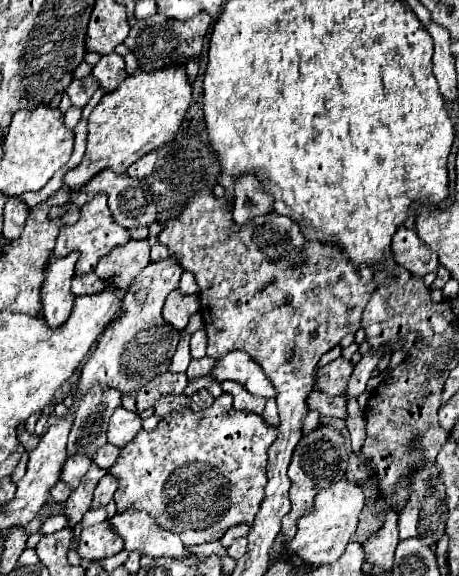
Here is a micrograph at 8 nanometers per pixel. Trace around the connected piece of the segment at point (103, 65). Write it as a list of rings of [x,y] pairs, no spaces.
[[[118,53],[102,55],[102,59],[92,67],[92,75],[100,81],[102,89],[114,91],[126,77],[124,59]]]

